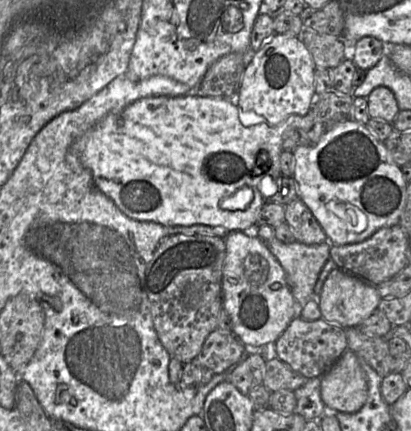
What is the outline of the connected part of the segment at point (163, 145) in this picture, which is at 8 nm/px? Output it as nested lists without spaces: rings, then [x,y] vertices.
[[[187,94],[180,97],[155,96],[138,99],[127,106],[117,115],[109,115],[98,123],[93,129],[79,140],[82,140],[82,152],[80,160],[88,169],[94,179],[96,186],[109,197],[118,209],[127,217],[145,222],[155,222],[164,226],[191,226],[196,224],[212,227],[224,227],[230,231],[255,229],[256,222],[263,205],[268,198],[273,196],[279,188],[280,156],[283,152],[282,143],[284,133],[292,128],[309,130],[315,123],[314,110],[310,108],[304,116],[291,115],[279,125],[249,120],[241,120],[240,108],[228,98],[215,98]]]

